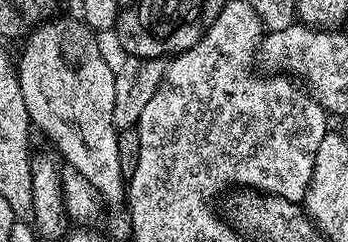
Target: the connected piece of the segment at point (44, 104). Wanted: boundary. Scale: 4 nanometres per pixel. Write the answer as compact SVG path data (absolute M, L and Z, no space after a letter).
M56 17L26 36L23 52L17 55L17 74L21 85L21 97L25 97L25 109L36 132L44 131L52 139L54 150L68 167L77 169L93 189L97 189L100 200L111 207L124 202L125 180L121 173L118 153L119 131L114 125L114 75L116 68L107 64L99 48L96 32L92 31L82 18L62 19Z

